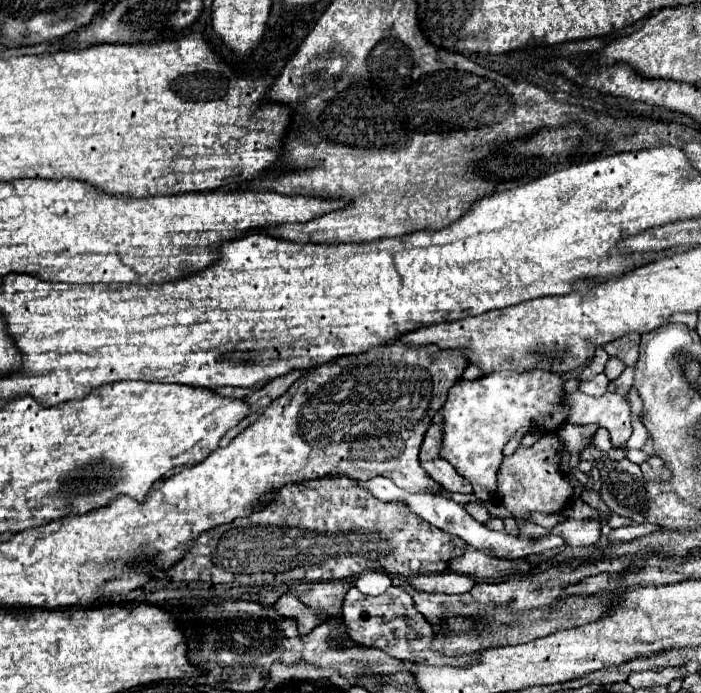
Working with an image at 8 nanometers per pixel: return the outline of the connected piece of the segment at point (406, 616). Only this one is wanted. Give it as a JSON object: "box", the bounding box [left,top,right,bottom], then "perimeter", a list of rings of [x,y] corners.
{"box":[342,585,460,663],"perimeter":[[[390,585],[376,597],[364,595],[352,587],[342,605],[342,619],[348,635],[356,643],[378,647],[394,659],[420,659],[420,663],[460,663],[458,659],[448,659],[432,649],[430,643],[434,639],[434,627],[424,619],[424,615],[420,615],[420,611],[416,611],[410,593],[406,593],[402,587]]]}

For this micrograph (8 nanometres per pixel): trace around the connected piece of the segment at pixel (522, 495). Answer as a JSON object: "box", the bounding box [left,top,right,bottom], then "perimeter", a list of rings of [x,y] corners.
{"box":[496,435,574,521],"perimeter":[[[543,435],[532,447],[520,445],[512,455],[504,457],[498,469],[498,489],[496,493],[512,493],[512,515],[516,521],[528,521],[532,513],[560,513],[574,491],[568,479],[560,471],[560,453],[565,448],[563,441],[554,435]]]}

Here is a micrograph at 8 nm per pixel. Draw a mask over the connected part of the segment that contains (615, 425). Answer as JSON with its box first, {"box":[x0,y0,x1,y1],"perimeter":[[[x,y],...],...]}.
{"box":[564,391,632,447],"perimeter":[[[576,391],[564,395],[564,405],[568,409],[566,423],[604,427],[614,447],[622,447],[632,435],[630,405],[626,397],[618,393],[606,391],[602,397],[590,397]]]}

